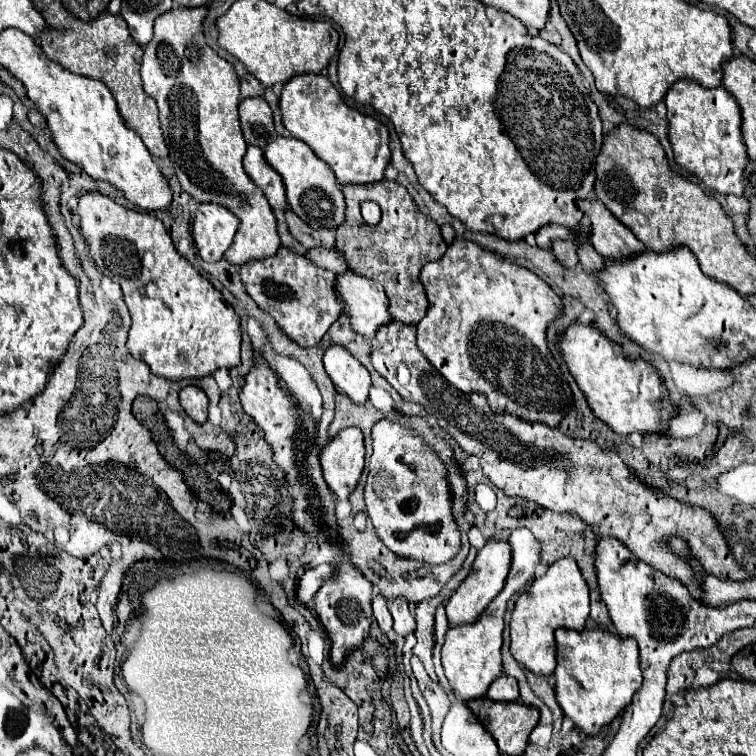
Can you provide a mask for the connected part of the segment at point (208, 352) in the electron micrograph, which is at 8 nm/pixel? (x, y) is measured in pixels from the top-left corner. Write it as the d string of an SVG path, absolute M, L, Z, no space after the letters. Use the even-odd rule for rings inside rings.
M85 192L73 212L81 216L81 230L89 240L97 268L123 290L133 320L127 340L133 358L147 362L153 374L169 380L203 378L217 368L235 368L241 364L237 312L227 306L223 294L177 252L157 216L123 208L99 192ZM147 250L153 256L151 268L143 266L143 254Z

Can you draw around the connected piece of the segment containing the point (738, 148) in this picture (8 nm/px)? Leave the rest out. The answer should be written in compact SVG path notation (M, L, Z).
M677 80L669 88L665 104L677 164L699 176L715 192L743 196L743 172L749 158L741 136L741 108L733 94L723 86L705 88L693 80Z

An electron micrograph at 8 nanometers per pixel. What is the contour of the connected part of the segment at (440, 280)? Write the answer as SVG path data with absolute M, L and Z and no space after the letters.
M455 238L439 260L423 266L421 282L427 290L429 308L417 324L417 346L437 372L465 394L485 394L493 412L513 414L529 422L539 420L557 428L571 406L563 402L573 402L573 394L547 346L547 326L563 312L563 302L549 284L531 270L463 238Z

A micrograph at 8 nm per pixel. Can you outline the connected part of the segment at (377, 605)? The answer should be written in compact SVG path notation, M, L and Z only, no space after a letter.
M377 596L373 598L373 616L379 624L379 628L389 636L393 634L393 620L391 620L391 614L387 610L387 600L383 596Z

